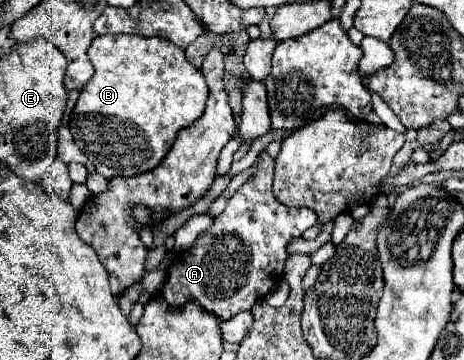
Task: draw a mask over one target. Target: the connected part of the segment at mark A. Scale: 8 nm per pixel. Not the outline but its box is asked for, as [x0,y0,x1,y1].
[163,151,317,319]

